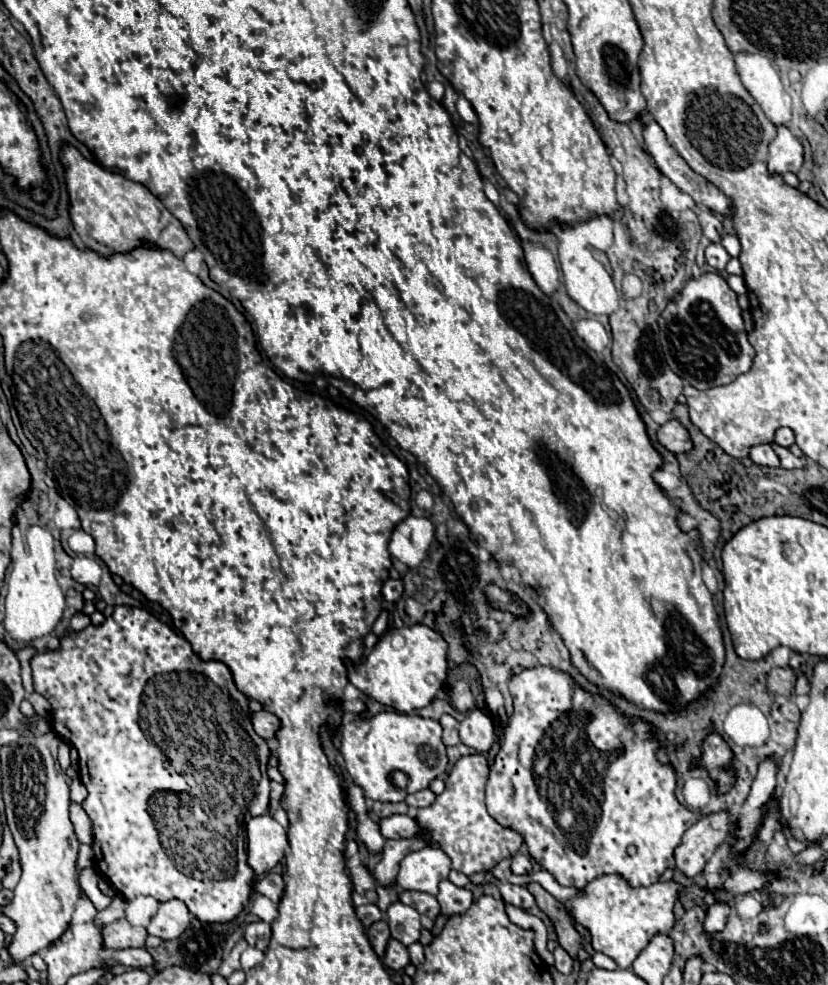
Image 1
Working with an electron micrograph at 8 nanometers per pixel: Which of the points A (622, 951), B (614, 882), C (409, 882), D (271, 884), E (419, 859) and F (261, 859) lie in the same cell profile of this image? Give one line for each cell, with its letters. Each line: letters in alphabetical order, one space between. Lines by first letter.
A B
C E
D
F

